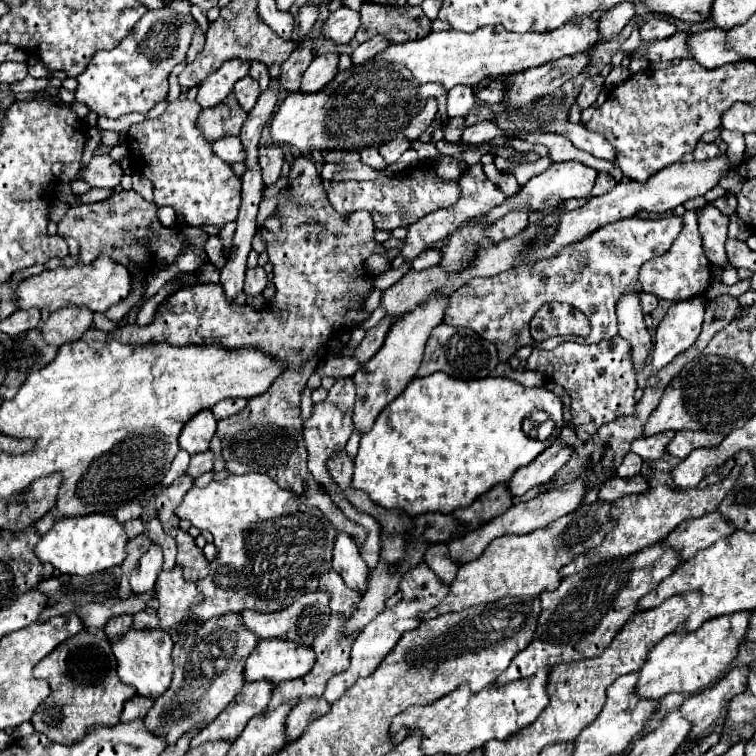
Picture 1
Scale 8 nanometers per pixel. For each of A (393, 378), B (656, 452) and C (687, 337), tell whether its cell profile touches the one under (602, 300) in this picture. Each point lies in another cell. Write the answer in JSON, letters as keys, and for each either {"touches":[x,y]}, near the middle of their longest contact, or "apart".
{"A":{"touches":[445,308]},"B":"apart","C":"apart"}

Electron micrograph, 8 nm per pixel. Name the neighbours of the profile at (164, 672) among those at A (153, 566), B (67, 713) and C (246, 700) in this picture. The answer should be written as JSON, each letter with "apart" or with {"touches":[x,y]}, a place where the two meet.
{"A":"apart","B":{"touches":[116,669]},"C":"apart"}

